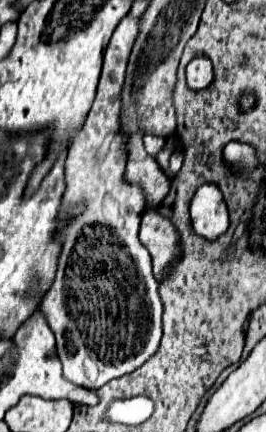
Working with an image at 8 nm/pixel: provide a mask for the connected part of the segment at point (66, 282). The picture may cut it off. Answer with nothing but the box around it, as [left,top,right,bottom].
[37,17,179,389]

